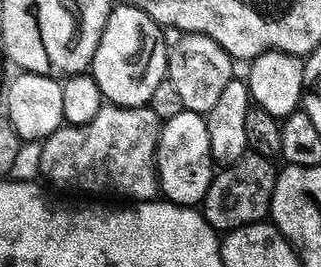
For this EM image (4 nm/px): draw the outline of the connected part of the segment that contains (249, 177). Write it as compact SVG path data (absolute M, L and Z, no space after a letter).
M246 153L241 160L237 160L232 166L224 166L216 173L215 178L209 184L209 192L205 192L201 203L201 213L205 221L216 230L226 232L236 230L245 224L262 222L271 213L271 197L275 187L275 176L277 173L276 163L272 159L260 154Z

